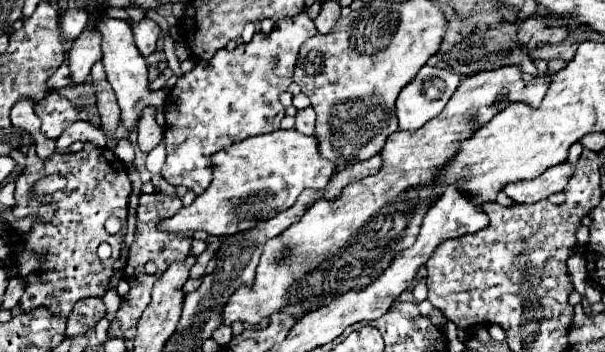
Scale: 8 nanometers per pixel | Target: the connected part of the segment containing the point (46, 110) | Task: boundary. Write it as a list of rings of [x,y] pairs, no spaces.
[[[57,92],[45,96],[35,104],[35,114],[41,118],[41,134],[47,138],[59,138],[61,132],[77,122],[77,120],[89,120],[93,126],[99,126],[99,114],[97,110],[93,114],[89,112],[77,112],[71,102]]]

